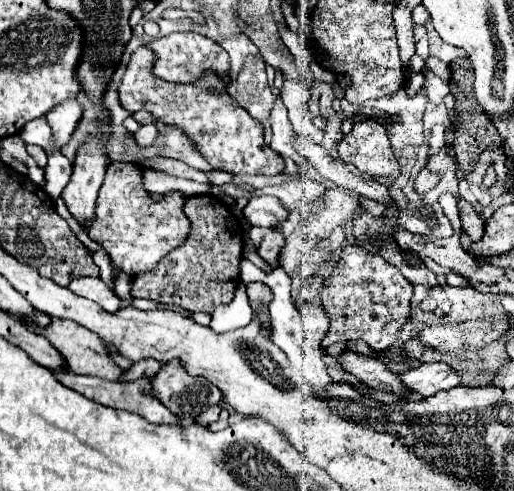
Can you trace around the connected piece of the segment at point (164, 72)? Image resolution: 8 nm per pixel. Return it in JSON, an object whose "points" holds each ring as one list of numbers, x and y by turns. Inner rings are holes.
{"points":[[174,33,162,39,152,39,146,43,148,47,152,47,158,55,156,65,154,65,154,73,160,79,172,81,172,83,188,83,188,81,196,81,206,69,212,69,216,73,220,73,220,77,228,83,228,53,212,39,198,35,198,33]]}

